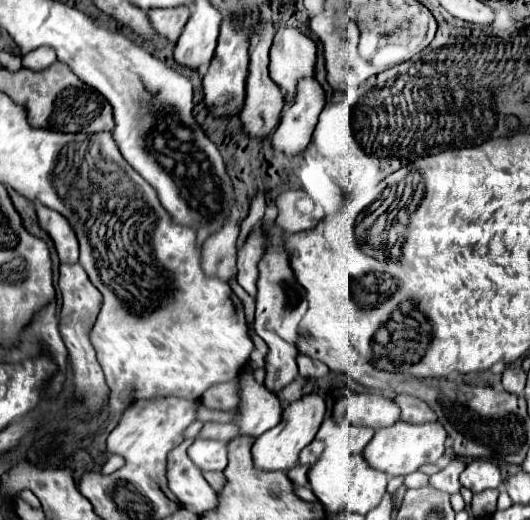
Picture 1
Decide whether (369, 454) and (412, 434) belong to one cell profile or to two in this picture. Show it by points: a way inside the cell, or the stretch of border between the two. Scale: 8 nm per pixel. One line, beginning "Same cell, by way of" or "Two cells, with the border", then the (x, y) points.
Same cell, by way of (380, 461)

